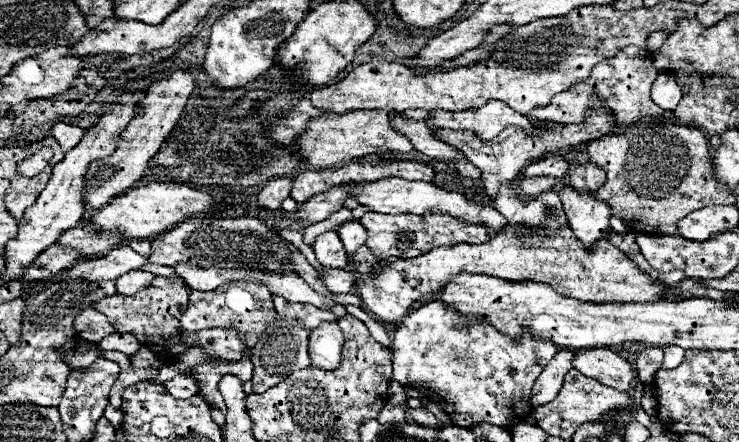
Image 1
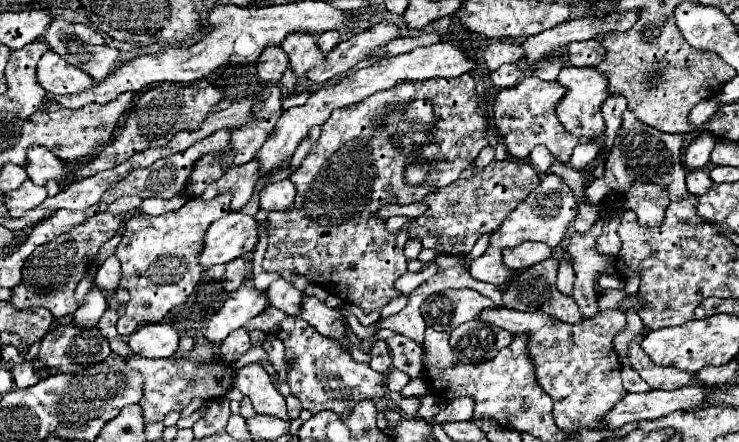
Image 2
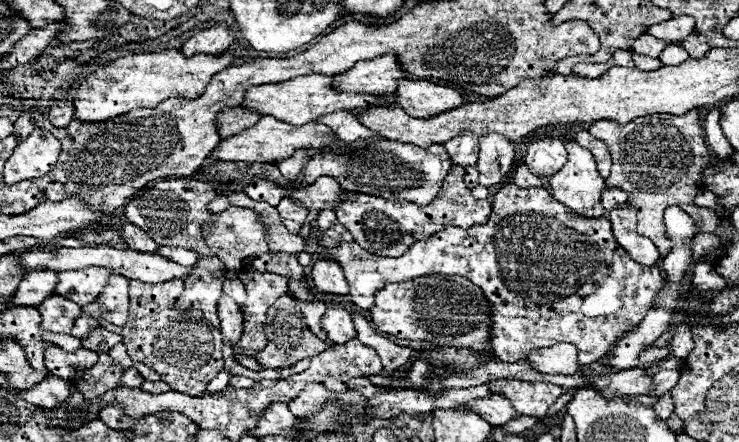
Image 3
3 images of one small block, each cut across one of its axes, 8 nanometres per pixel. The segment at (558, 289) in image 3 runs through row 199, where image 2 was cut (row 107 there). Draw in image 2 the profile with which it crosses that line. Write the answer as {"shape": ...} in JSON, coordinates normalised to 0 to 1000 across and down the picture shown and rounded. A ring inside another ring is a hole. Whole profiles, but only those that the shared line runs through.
{"shape":[[[714,172],[704,181],[696,199],[682,199],[674,208],[668,226],[668,276],[674,285],[677,308],[682,312],[682,326],[687,344],[696,357],[714,357],[717,339],[728,326],[736,326],[750,353],[755,353],[760,367],[769,367],[774,353],[774,339],[779,326],[793,321],[793,312],[777,312],[771,299],[760,294],[760,281],[755,276],[750,235],[755,235],[755,222],[760,222],[760,195],[755,186],[739,186],[728,172]]]}

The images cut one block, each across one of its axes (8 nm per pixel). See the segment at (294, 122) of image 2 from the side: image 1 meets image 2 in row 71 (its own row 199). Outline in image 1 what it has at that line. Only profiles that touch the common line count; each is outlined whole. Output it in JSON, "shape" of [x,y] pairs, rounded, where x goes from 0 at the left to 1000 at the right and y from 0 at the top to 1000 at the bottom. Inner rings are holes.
{"shape":[[[520,403],[520,407],[509,407],[509,412],[474,412],[474,421],[476,421],[476,443],[490,466],[501,466],[506,480],[514,480],[514,484],[582,484],[582,480],[585,484],[609,484],[614,493],[631,498],[633,507],[655,511],[666,529],[679,525],[687,511],[685,493],[674,475],[668,475],[658,462],[650,462],[644,452],[636,452],[628,439],[601,430],[585,412],[574,412],[574,407],[555,412],[547,403]]]}

